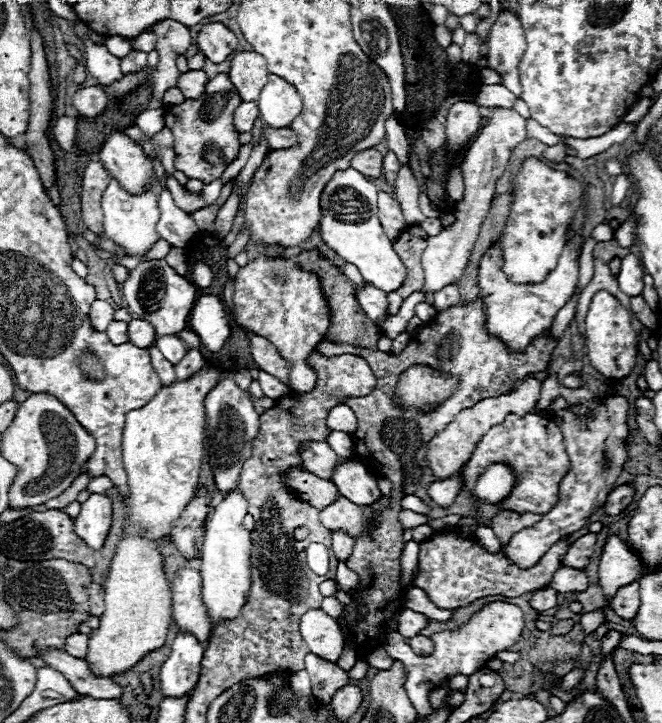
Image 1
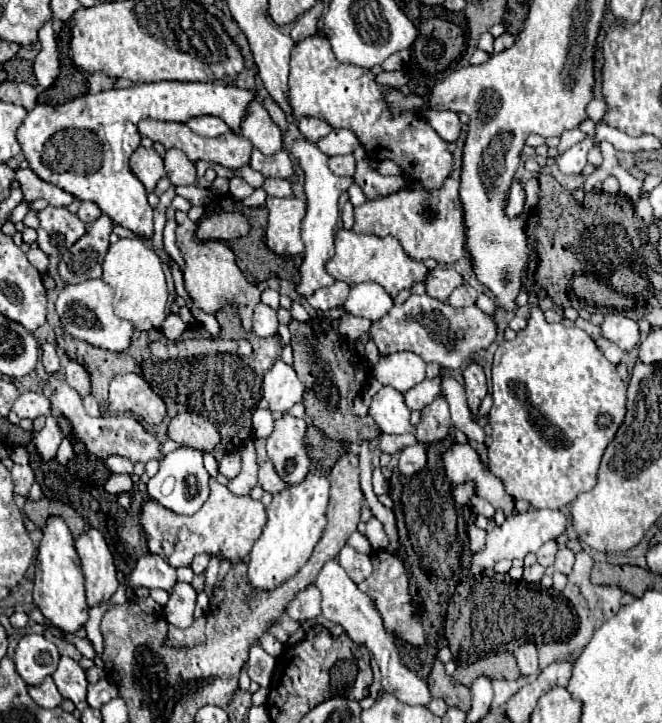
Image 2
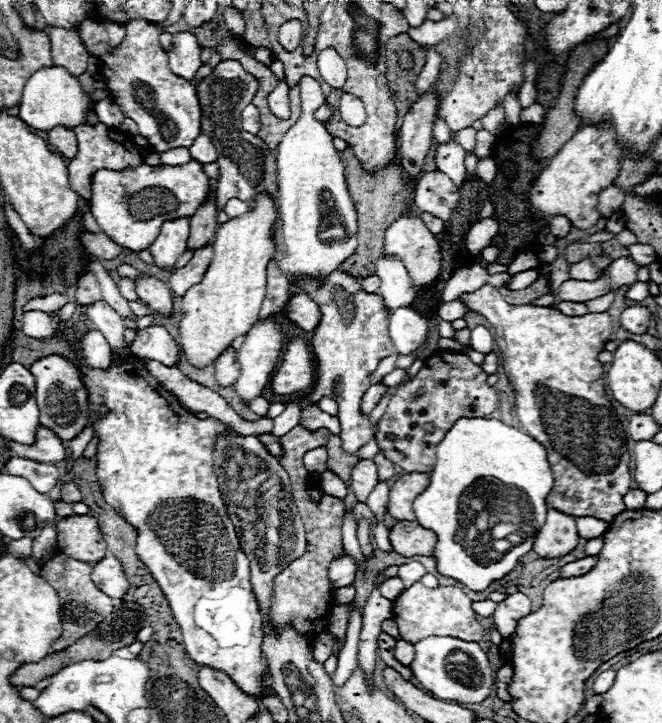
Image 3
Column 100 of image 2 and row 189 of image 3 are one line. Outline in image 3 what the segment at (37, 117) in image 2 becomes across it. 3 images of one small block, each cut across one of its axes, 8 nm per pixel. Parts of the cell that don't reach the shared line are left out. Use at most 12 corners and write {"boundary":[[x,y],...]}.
{"boundary":[[204,164],[92,178],[90,212],[138,252],[208,200]]}

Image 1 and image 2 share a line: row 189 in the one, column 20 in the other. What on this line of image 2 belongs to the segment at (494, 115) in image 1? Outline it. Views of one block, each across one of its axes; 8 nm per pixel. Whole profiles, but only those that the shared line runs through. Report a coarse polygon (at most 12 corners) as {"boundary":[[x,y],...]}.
{"boundary":[[14,464],[14,492],[28,496],[34,484],[30,466]]}

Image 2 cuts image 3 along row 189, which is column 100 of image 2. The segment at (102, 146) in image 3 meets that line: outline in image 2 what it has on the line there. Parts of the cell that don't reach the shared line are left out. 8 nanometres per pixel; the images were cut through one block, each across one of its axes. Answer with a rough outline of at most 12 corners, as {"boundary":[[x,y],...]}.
{"boundary":[[88,74],[88,92],[102,92],[114,86],[114,78]]}

